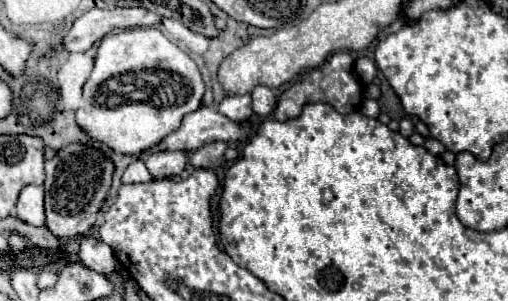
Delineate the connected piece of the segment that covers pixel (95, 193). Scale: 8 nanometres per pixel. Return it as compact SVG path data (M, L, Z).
M73 142L61 148L51 160L45 162L45 214L47 228L57 238L75 238L87 234L101 212L101 206L111 188L111 178L115 172L115 164L93 146L83 142Z

